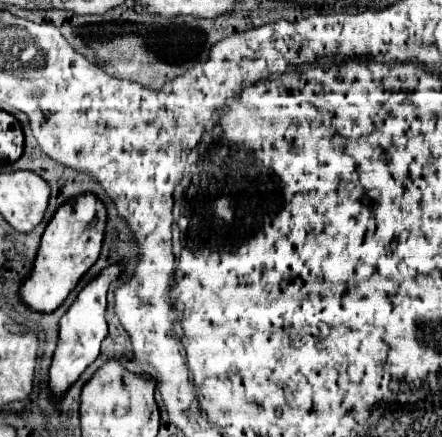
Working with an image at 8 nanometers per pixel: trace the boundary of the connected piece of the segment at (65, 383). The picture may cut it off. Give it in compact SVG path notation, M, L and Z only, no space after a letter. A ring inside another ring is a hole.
M122 265L106 267L98 277L94 277L90 283L86 283L82 287L82 291L78 293L72 307L60 319L60 339L58 339L58 347L56 347L52 365L50 365L50 389L52 389L54 397L62 397L66 393L66 389L82 375L82 371L90 363L94 363L94 359L100 355L100 343L108 335L108 323L104 319L106 295L108 295L110 283L118 281L122 271L124 271ZM68 315L74 321L74 327L68 327Z

